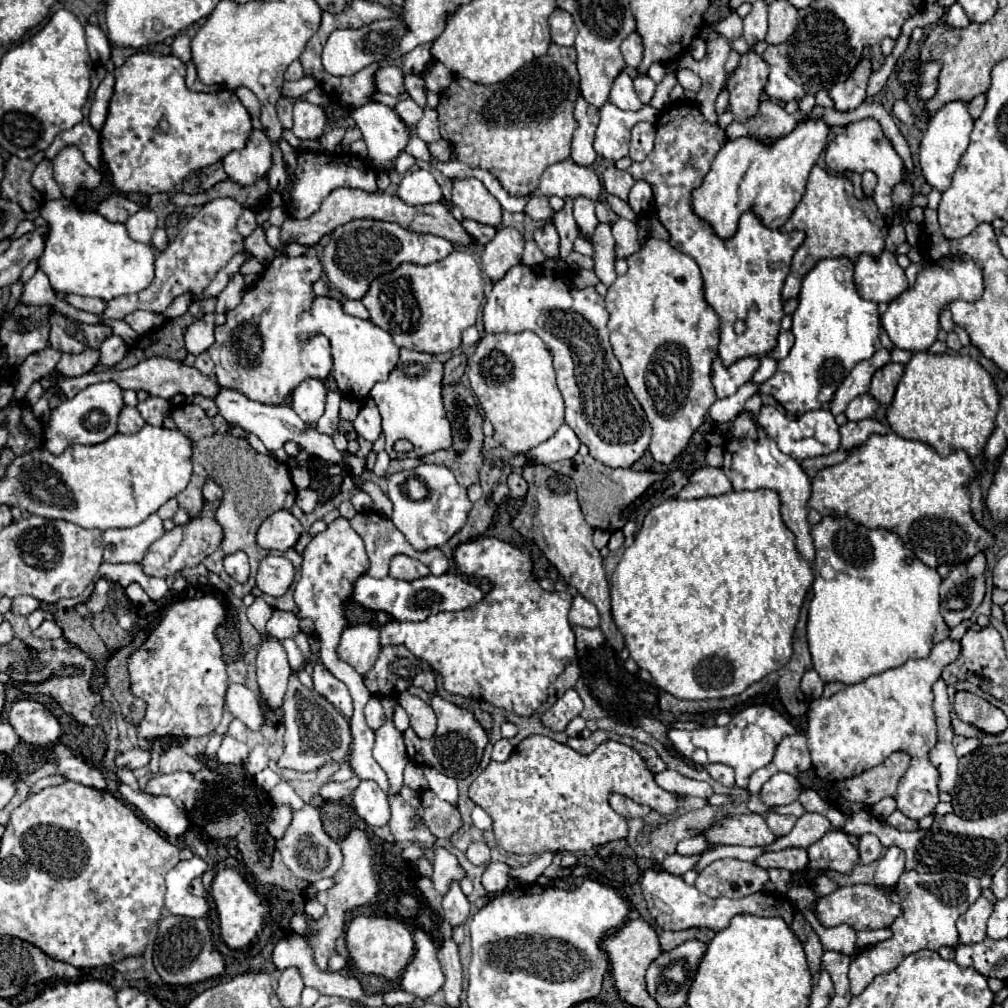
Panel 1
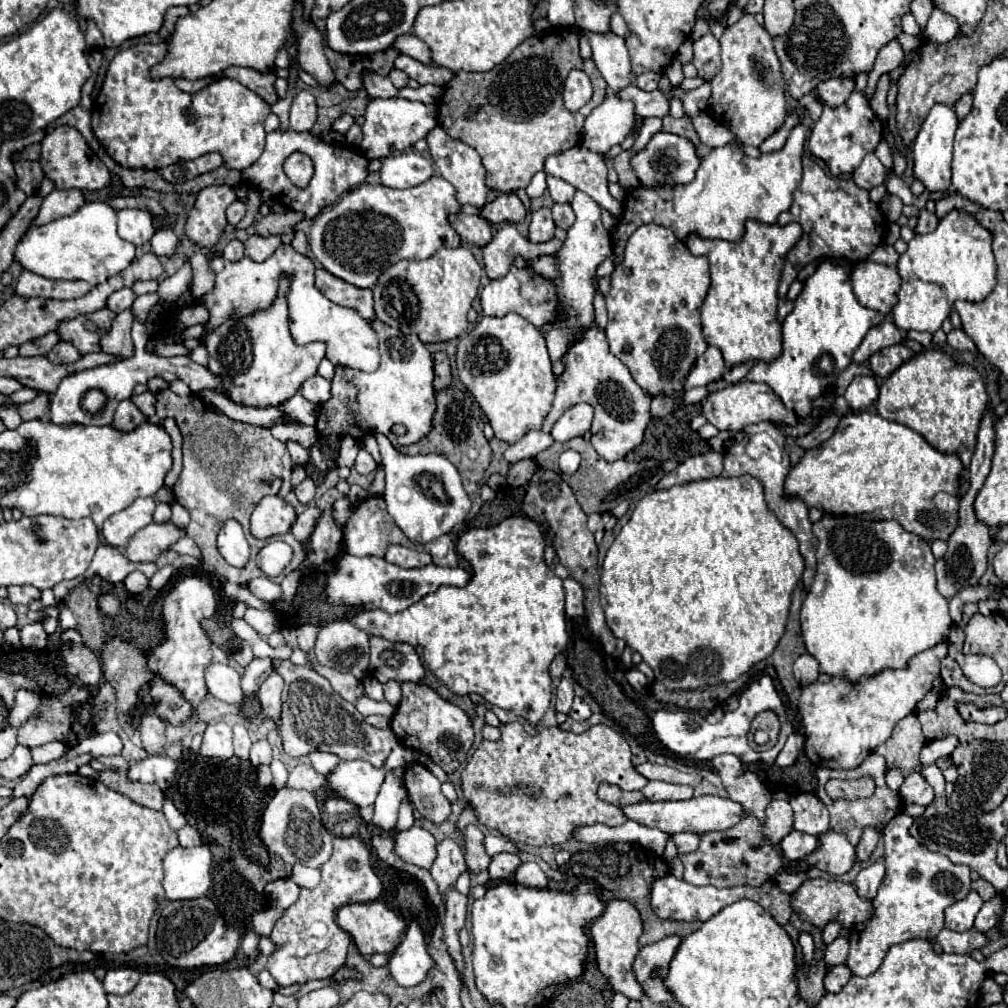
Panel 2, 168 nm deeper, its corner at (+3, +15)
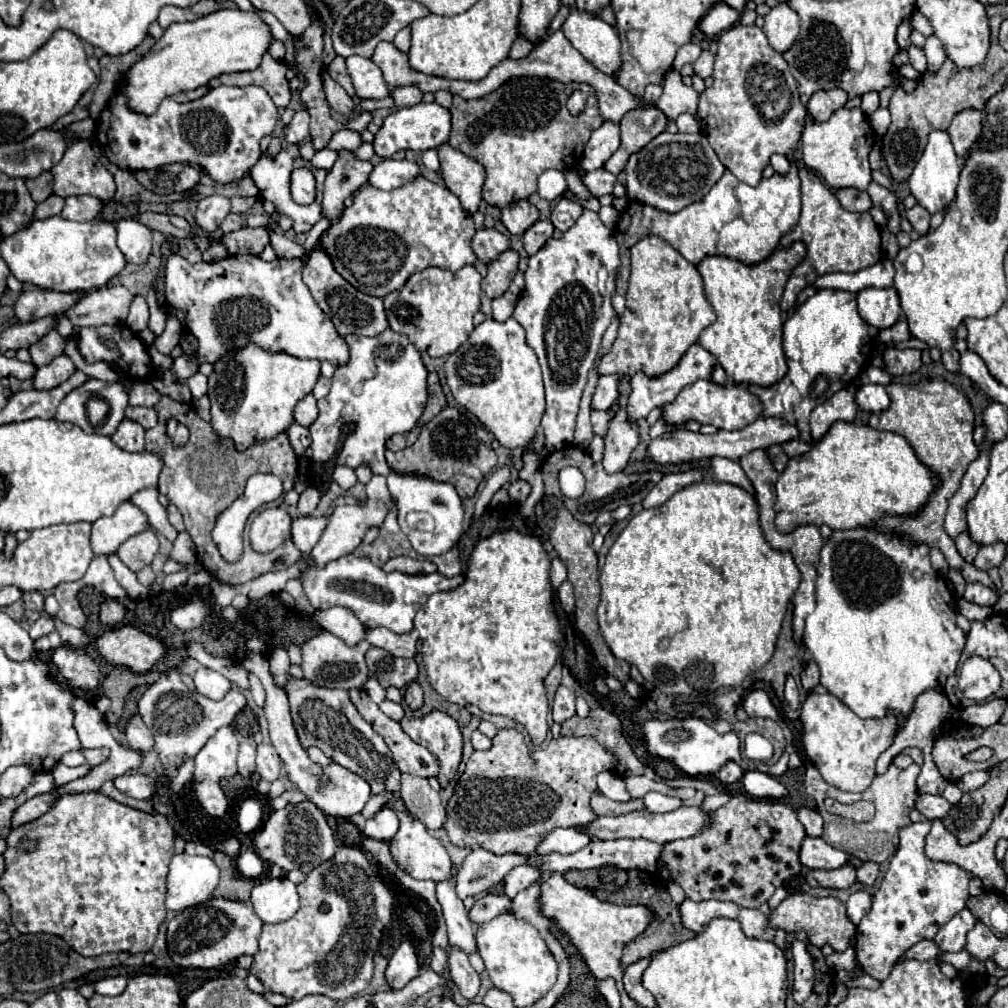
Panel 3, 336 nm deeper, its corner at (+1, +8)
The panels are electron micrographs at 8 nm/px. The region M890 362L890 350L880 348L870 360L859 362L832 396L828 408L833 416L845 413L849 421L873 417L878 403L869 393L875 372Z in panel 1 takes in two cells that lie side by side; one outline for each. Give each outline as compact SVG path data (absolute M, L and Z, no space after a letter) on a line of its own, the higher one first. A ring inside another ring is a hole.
M880 348L870 360L859 362L851 370L847 379L832 396L828 408L833 416L845 413L845 409L853 398L869 393L870 384L875 372L890 362L890 350Z
M861 394L849 402L845 409L845 416L849 421L857 422L873 417L877 408L878 403L871 394Z

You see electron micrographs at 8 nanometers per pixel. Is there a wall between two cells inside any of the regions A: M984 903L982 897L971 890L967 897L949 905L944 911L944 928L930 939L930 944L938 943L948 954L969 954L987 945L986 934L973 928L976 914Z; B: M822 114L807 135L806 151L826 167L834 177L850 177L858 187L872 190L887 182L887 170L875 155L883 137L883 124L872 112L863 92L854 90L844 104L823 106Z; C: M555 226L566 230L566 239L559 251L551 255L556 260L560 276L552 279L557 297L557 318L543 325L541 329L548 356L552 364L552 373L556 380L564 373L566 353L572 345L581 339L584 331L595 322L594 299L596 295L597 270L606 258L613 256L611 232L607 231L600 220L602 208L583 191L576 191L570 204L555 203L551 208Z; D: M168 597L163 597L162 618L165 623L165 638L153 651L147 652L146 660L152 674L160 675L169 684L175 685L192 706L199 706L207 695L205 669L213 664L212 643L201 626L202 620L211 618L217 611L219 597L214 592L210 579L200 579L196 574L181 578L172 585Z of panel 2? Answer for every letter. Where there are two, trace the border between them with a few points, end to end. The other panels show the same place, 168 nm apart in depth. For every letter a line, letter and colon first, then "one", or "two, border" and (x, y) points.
A: two, border (944, 928), (960, 932), (972, 928)
B: two, border (874, 152), (868, 152), (850, 176)
C: two, border (569, 204), (574, 213), (574, 220), (566, 230)
D: one

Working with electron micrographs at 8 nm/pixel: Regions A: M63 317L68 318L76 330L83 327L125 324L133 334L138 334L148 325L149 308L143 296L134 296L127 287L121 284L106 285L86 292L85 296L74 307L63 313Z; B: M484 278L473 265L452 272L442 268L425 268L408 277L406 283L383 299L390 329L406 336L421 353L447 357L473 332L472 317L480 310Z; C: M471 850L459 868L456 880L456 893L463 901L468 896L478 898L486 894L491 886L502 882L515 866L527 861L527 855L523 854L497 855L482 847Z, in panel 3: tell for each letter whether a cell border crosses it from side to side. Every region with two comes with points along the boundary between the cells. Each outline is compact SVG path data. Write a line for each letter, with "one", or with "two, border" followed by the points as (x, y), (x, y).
A: two, border (135, 296), (130, 302), (124, 323)
B: one
C: one

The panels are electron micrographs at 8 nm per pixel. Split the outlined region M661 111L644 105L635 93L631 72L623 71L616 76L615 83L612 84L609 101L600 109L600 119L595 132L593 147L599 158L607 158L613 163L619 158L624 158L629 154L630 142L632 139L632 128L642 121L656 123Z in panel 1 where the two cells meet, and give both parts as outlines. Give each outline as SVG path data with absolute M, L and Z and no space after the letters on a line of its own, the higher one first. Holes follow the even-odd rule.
M623 71L616 76L615 83L612 84L609 101L621 110L637 112L643 108L644 102L639 100L635 93L631 72Z
M608 101L600 109L600 119L595 132L593 147L599 158L613 163L629 154L632 128L642 121L656 123L661 111L644 105L637 112L621 110Z

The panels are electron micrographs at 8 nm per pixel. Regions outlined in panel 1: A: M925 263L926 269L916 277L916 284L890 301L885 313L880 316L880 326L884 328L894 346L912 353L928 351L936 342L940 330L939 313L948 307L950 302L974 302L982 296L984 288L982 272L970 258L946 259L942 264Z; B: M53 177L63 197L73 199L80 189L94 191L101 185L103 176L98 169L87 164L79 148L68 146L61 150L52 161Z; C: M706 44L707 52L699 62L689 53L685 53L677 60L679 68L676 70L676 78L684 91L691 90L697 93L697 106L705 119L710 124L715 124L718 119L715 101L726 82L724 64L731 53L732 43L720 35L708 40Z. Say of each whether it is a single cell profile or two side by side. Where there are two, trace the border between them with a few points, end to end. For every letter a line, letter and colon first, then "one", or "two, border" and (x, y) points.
A: one
B: one
C: two, border (679, 68), (681, 66), (689, 67), (698, 76), (701, 81), (698, 93)

